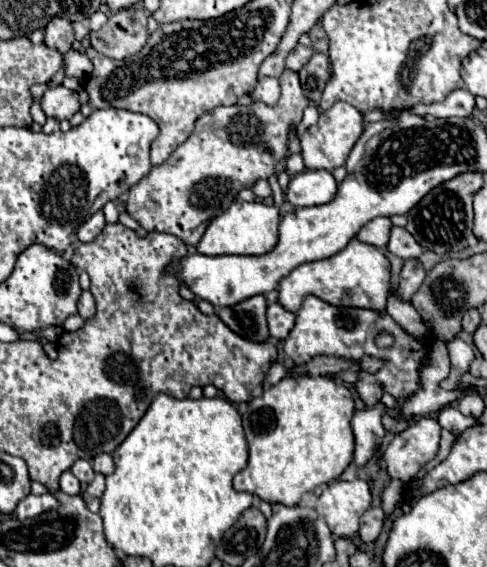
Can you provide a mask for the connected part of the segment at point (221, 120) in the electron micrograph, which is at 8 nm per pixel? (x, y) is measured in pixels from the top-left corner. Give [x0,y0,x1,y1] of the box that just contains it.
[126,72,308,246]

